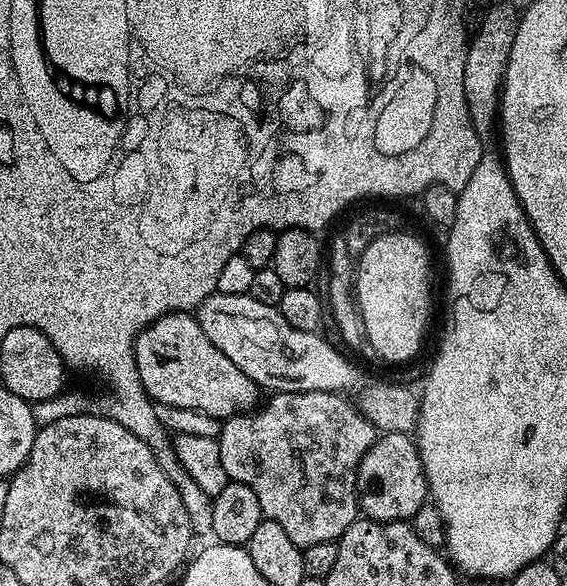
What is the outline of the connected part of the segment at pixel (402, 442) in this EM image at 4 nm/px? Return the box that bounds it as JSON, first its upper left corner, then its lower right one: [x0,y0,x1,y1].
[358,431,428,523]

